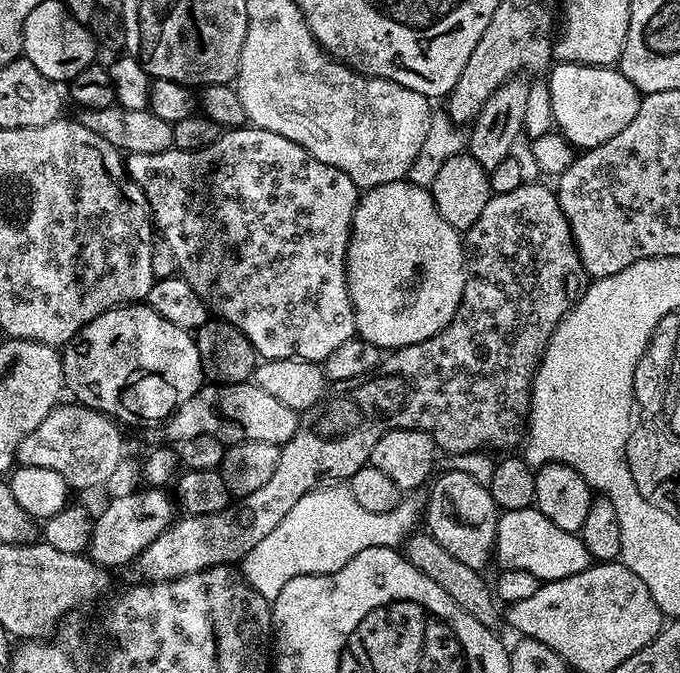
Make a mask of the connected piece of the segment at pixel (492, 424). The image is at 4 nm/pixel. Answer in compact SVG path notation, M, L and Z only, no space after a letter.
M525 182L522 186L518 186L518 190L510 190L510 194L492 195L486 202L482 214L478 214L478 222L474 222L474 226L470 226L466 233L464 293L452 321L437 336L426 338L414 346L389 351L381 359L380 367L375 372L358 380L341 380L333 383L325 391L324 397L300 416L300 425L298 430L294 430L294 438L290 438L290 442L286 442L281 447L278 466L274 466L274 474L270 474L270 482L264 483L259 490L254 490L254 494L246 494L239 497L235 502L229 503L228 507L218 510L218 514L202 514L201 516L184 514L173 519L168 528L162 530L162 534L158 534L154 538L154 542L150 542L150 546L146 546L146 550L142 550L136 555L134 569L136 568L137 574L140 575L137 577L141 581L157 584L167 580L177 580L186 574L198 574L202 570L214 566L239 565L246 558L246 554L250 554L250 550L254 550L254 546L258 546L258 542L262 542L262 538L266 538L266 534L270 534L270 530L274 530L274 526L278 526L278 522L282 522L282 518L286 518L288 511L298 503L298 498L302 498L308 492L313 492L325 482L346 482L351 476L358 474L358 470L366 467L371 461L376 440L382 438L382 434L386 434L390 430L398 430L399 428L422 430L426 434L430 434L430 438L434 438L436 447L441 453L478 452L489 450L488 448L515 449L512 447L515 444L517 447L521 443L526 432L528 413L532 407L532 379L536 373L536 367L540 364L540 358L544 355L544 348L547 346L549 338L554 334L560 319L584 295L585 287L586 273L572 237L572 228L568 225L568 219L558 202L555 191L549 185L547 188L544 182Z

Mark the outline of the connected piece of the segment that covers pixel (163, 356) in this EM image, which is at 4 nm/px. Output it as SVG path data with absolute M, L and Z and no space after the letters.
M144 302L139 304L121 304L119 308L112 308L108 312L98 314L98 318L94 318L94 322L90 322L82 330L78 330L76 337L69 344L63 345L62 359L64 361L64 382L67 391L69 393L73 392L76 395L73 397L84 407L93 408L96 412L103 412L105 416L113 417L120 422L132 419L148 420L144 422L163 422L171 416L173 410L178 406L182 406L182 402L186 402L186 398L193 396L206 380L200 365L200 355L198 354L198 346L193 333L174 326L174 322L166 322L166 318L162 318L162 314L158 314Z

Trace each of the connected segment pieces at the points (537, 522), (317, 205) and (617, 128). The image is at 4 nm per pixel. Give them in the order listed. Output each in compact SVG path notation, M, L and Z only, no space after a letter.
M535 506L499 513L496 521L494 560L495 563L496 560L500 563L501 569L527 570L541 582L561 580L562 578L570 578L574 574L582 574L582 570L592 567L594 563L590 550L586 548L586 542L579 534L554 526L554 522L550 522L550 518L546 518L546 514L539 512Z
M251 126L221 131L213 144L193 152L173 147L158 154L129 152L126 156L126 167L129 178L139 186L142 194L146 194L155 231L166 242L170 242L170 250L174 250L179 275L183 276L186 282L190 282L194 290L198 290L198 294L219 319L225 320L227 324L246 334L250 346L254 346L257 357L266 360L298 358L323 362L334 350L338 350L338 346L356 336L356 315L350 302L350 290L344 267L348 262L348 239L352 233L358 189L349 176L342 174L342 170L334 170L334 166L318 162L314 154L290 142L290 138L282 138L282 134Z
M557 63L547 73L546 83L549 86L550 106L553 107L553 125L576 150L597 148L602 146L602 142L610 142L614 134L626 130L626 126L634 122L634 114L638 114L638 106L642 99L642 93L612 66L600 68L597 64Z

